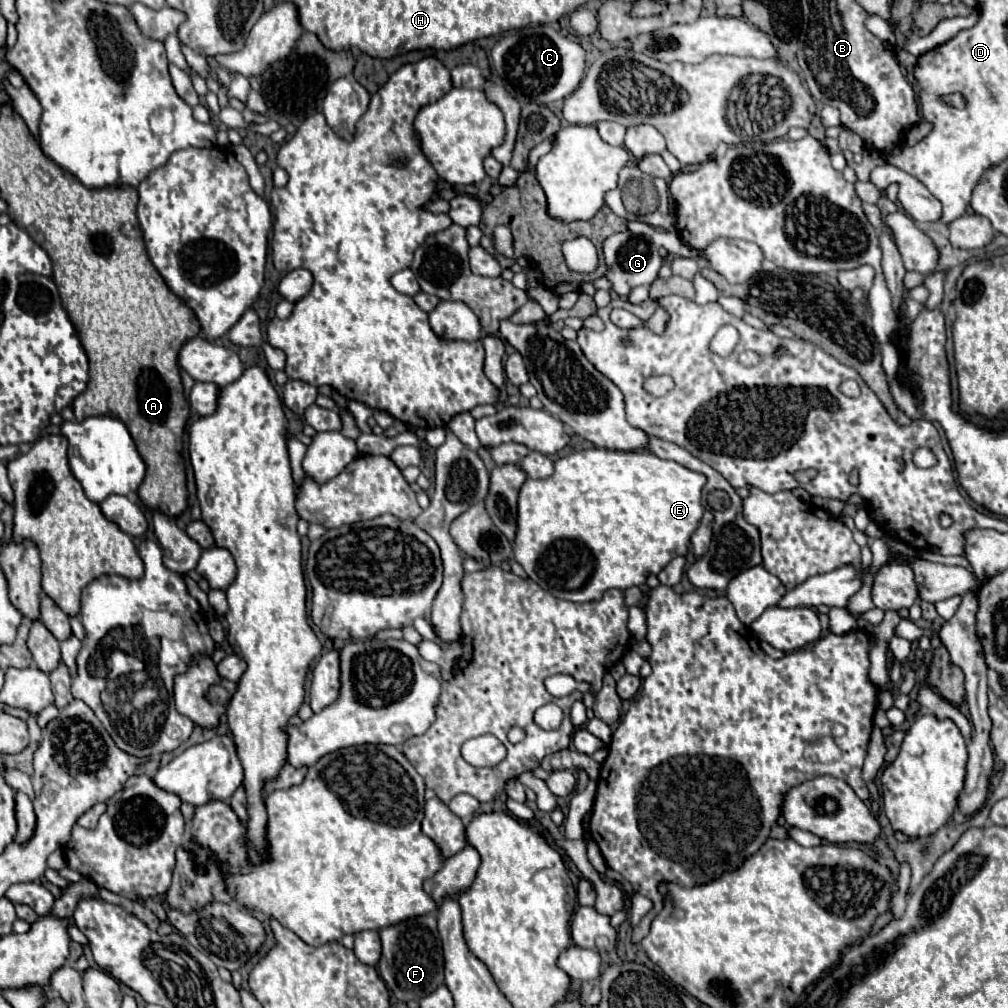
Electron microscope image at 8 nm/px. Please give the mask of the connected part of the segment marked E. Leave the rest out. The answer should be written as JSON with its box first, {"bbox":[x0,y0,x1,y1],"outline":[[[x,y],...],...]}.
{"bbox":[514,449,706,601],"outline":[[[584,449],[578,453],[572,453],[568,457],[562,457],[554,463],[554,473],[546,479],[526,479],[526,483],[520,489],[518,497],[518,527],[516,527],[516,539],[514,539],[514,557],[516,561],[524,567],[526,575],[538,583],[542,589],[550,591],[558,599],[566,601],[598,601],[608,589],[628,589],[632,585],[644,585],[648,579],[648,573],[658,575],[666,563],[674,555],[686,555],[688,545],[690,545],[690,535],[698,527],[704,507],[700,503],[702,497],[702,487],[706,483],[706,477],[700,473],[694,473],[676,461],[666,461],[656,457],[650,451],[614,451],[610,449]]]}

